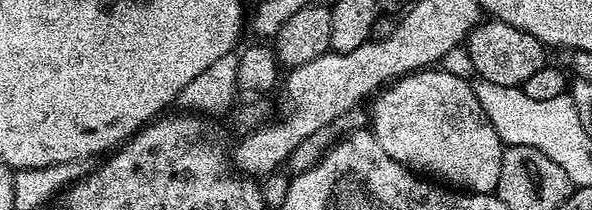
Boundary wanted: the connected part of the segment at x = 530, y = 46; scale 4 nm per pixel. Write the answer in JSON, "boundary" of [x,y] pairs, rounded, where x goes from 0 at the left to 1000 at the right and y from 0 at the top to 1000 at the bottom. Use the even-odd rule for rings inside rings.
{"boundary":[[[834,86],[818,90],[789,167],[785,224],[802,362],[811,381],[840,390],[840,410],[855,419],[882,419],[887,386],[924,300],[926,233],[900,162],[887,162],[887,143],[873,143],[873,124],[860,124]]]}

